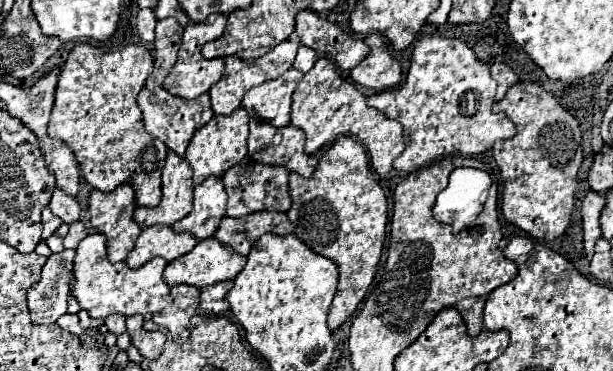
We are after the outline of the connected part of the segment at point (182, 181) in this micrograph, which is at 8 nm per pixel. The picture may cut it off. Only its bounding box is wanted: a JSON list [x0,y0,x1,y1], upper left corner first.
[134,151,192,229]

